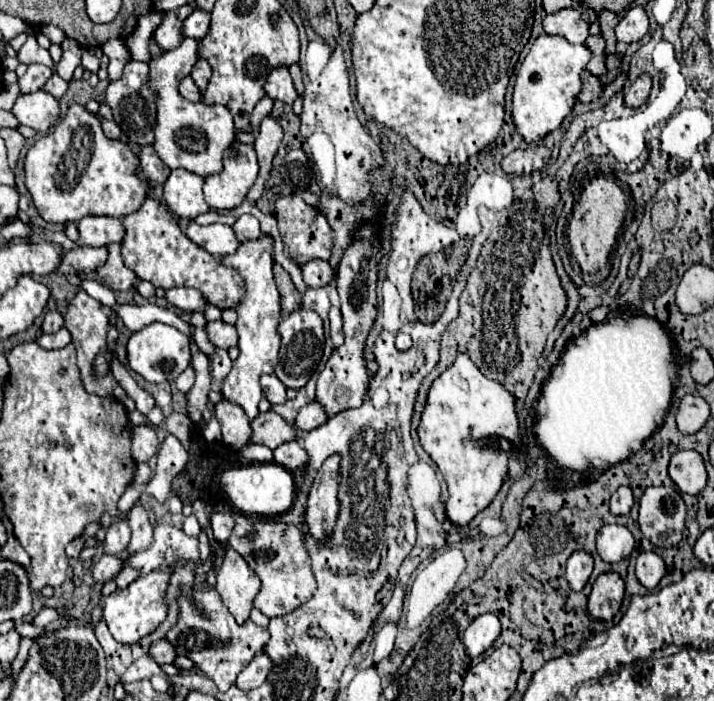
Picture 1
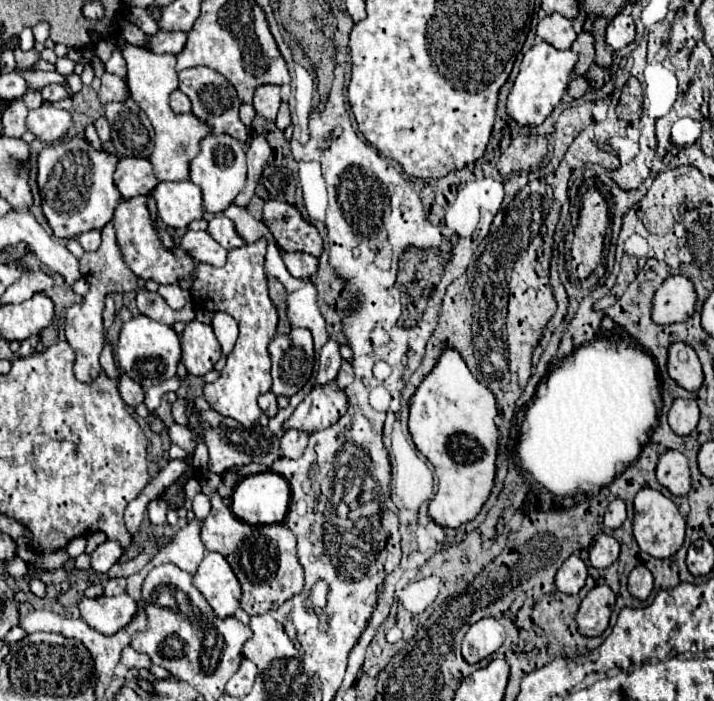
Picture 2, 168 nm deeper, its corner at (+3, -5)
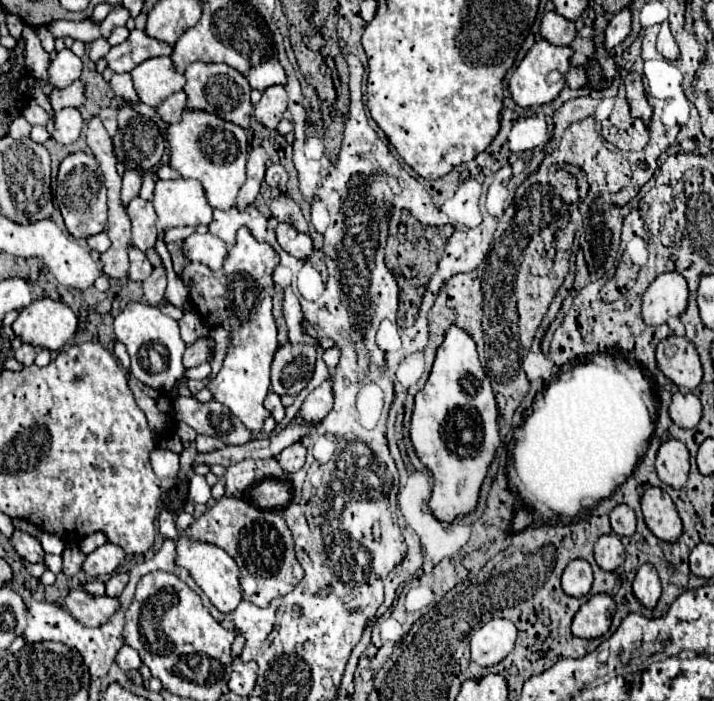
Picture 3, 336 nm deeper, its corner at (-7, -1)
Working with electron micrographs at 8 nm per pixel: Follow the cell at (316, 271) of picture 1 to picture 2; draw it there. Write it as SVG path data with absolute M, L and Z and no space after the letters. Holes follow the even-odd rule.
M282 250L282 260L288 268L288 272L296 278L308 280L316 270L318 270L318 260L306 252L286 252Z

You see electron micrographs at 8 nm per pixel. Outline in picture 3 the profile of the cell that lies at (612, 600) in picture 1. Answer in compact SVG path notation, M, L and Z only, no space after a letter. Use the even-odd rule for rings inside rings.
M594 594L588 598L572 620L572 634L578 638L598 638L608 632L616 602L610 594Z

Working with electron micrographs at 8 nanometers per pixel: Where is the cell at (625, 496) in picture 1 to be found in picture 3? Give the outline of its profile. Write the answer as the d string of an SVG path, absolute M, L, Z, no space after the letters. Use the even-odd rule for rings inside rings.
M618 504L610 514L610 524L612 524L612 530L618 536L634 534L634 528L636 528L634 510L630 506L626 506L626 504Z

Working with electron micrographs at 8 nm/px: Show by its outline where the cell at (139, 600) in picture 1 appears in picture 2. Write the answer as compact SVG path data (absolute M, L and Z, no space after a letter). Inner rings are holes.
M128 594L120 596L98 596L94 600L82 598L78 602L80 618L94 630L102 634L114 634L122 626L126 626L134 616L134 600Z

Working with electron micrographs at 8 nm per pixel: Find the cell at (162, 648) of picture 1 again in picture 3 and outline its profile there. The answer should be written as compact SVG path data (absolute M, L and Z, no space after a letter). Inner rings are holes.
M122 646L120 652L116 654L116 664L122 668L122 670L134 670L134 668L140 668L142 666L142 660L138 658L138 652L130 646Z

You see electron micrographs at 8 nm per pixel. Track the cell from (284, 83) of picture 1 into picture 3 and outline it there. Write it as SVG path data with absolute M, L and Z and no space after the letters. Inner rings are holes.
M270 86L262 92L262 100L254 108L254 116L268 128L276 128L278 122L284 118L288 106L288 94L284 86Z

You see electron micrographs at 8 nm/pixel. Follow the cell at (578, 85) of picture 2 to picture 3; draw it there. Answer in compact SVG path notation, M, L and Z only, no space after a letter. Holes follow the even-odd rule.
M572 68L568 74L566 74L566 84L572 88L572 90L578 90L582 86L586 86L588 78L586 78L586 70L584 68Z

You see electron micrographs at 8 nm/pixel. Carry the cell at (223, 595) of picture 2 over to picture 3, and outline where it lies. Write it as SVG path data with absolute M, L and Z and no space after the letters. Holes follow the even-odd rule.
M178 540L176 542L176 564L186 568L196 584L204 590L204 594L210 598L210 602L220 610L220 612L232 612L242 600L242 590L238 582L238 566L236 562L218 546L214 544L204 544L204 542L192 542L192 540Z

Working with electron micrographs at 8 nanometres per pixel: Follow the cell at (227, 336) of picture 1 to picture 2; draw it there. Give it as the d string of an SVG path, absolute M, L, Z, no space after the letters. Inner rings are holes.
M192 320L182 332L182 356L180 362L186 366L188 374L204 376L212 370L216 360L222 356L220 344L214 336L210 324Z

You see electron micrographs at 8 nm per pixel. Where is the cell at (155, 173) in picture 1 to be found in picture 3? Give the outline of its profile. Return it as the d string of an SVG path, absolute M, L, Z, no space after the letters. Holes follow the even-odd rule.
M126 168L124 176L122 176L122 202L128 204L132 198L138 196L140 188L142 188L142 176L144 172L138 168Z

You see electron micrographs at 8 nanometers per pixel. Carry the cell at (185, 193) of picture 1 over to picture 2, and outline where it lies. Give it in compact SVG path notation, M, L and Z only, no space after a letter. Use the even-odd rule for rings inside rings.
M190 180L184 182L160 182L154 188L158 202L158 218L168 228L186 228L192 220L200 220L204 214L202 194Z

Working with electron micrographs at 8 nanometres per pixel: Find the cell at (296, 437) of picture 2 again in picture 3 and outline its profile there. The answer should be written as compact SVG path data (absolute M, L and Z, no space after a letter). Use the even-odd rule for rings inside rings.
M302 442L290 444L286 450L280 452L278 462L282 464L282 468L284 468L286 472L296 472L296 470L300 470L300 468L304 466L304 462L306 462L306 446L304 446Z

